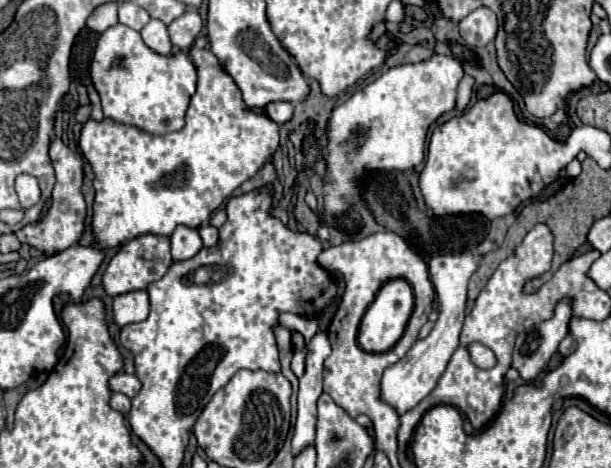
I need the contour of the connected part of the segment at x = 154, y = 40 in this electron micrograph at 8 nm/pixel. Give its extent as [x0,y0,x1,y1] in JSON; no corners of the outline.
[140,20,174,54]

